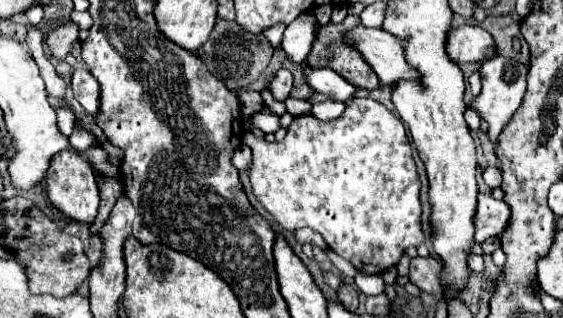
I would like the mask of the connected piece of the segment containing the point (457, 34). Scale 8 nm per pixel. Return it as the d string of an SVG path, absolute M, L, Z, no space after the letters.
M480 25L452 27L446 37L446 51L454 63L486 61L496 55L494 39Z

